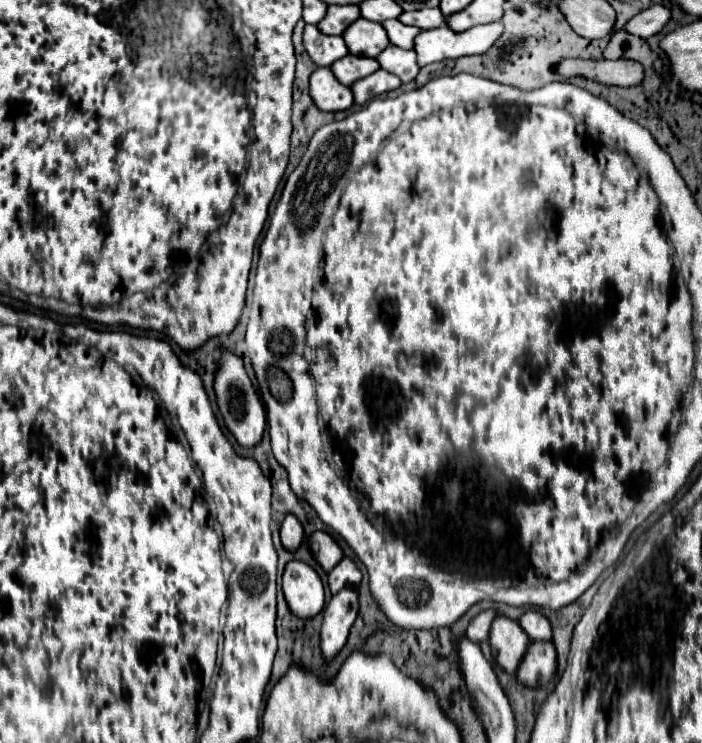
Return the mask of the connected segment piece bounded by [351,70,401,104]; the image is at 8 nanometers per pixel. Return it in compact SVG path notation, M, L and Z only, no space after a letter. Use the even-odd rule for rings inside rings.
M377 70L371 76L357 80L351 86L351 92L355 96L355 104L365 104L367 100L371 100L375 96L381 96L381 94L387 94L387 92L399 88L399 84L401 84L401 80L397 76L393 76L385 70Z

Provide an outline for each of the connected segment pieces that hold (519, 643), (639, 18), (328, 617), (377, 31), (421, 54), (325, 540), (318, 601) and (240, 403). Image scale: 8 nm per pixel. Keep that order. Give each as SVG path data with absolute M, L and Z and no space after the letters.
M497 616L493 620L491 632L489 632L489 646L497 664L505 672L515 674L519 662L525 656L529 642L531 642L529 636L523 632L523 628L515 620L507 616Z
M651 6L645 12L633 16L633 20L629 20L625 24L625 32L637 36L637 38L649 38L653 34L657 34L667 20L671 18L671 10L665 6Z
M345 588L331 598L327 608L323 610L323 626L321 626L321 656L325 664L329 664L341 648L347 644L349 630L357 618L359 596L353 588Z
M365 18L355 20L355 24L351 24L343 32L343 40L349 48L349 54L369 56L369 58L375 58L385 46L389 46L385 28L377 22L365 20Z
M501 22L475 26L465 32L453 32L447 26L433 28L433 30L421 30L415 36L415 52L419 66L427 66L441 60L457 60L461 56L471 54L483 54L487 48L493 46L493 42L501 36L503 26Z
M313 532L309 536L309 550L325 572L329 572L343 558L339 544L327 532Z
M291 560L283 574L283 594L289 610L299 618L313 618L323 610L323 584L317 572L299 560Z
M223 352L223 362L215 376L215 394L217 394L217 404L221 408L225 424L229 428L229 432L235 436L235 440L243 448L257 446L265 432L265 406L261 404L249 376L245 372L241 358L237 358L231 352Z

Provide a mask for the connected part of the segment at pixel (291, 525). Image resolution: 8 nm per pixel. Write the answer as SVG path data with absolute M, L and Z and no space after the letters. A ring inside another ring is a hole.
M289 514L285 516L283 524L281 524L281 544L287 552L295 552L303 542L303 526L301 522Z

